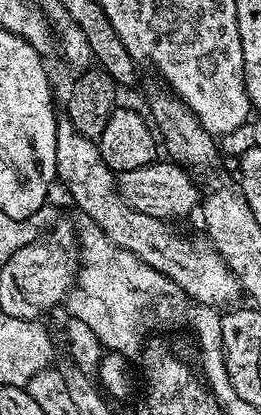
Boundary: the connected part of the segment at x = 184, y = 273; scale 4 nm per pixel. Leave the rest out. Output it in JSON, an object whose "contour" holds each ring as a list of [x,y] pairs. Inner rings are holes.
{"contour":[[[60,119],[57,123],[58,184],[67,188],[75,200],[76,210],[97,223],[105,235],[121,248],[132,252],[151,268],[180,286],[192,302],[216,307],[227,307],[241,297],[239,279],[221,259],[221,255],[208,242],[206,236],[186,237],[162,217],[145,215],[131,209],[119,194],[117,177],[103,161],[99,146],[73,127],[73,123]]]}

